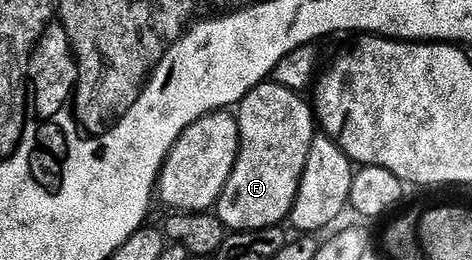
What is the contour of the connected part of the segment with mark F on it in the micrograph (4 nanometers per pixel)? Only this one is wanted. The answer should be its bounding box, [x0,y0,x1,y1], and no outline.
[213,82,317,230]

